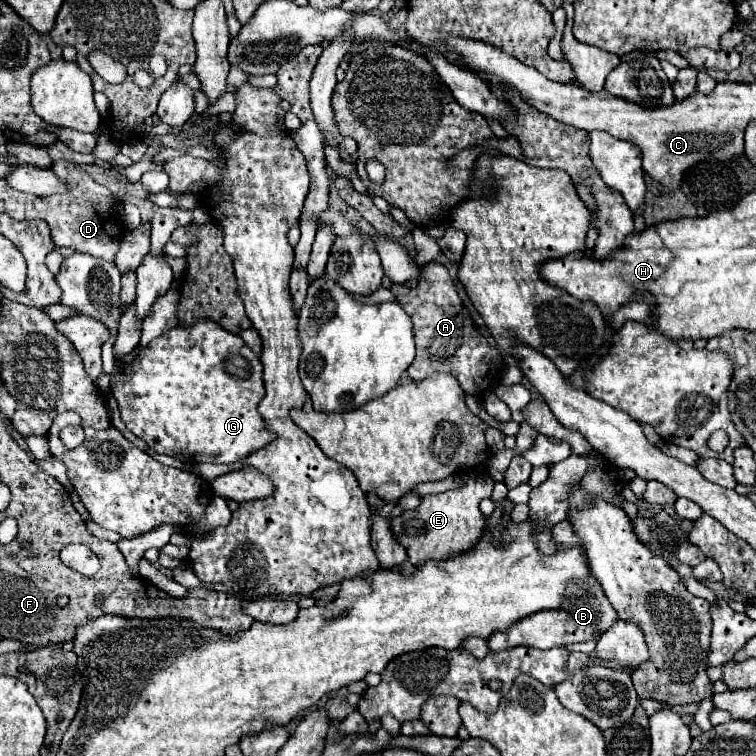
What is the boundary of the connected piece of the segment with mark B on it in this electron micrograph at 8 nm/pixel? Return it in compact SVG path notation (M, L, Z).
M591 573L589 579L585 581L568 584L564 601L559 609L542 610L533 615L527 615L527 619L519 619L517 623L513 623L513 627L507 627L505 631L495 631L487 639L487 643L491 651L503 651L503 649L517 647L517 645L551 649L551 647L567 645L567 643L593 641L599 631L607 631L615 621L617 621L617 611L613 609L599 581Z

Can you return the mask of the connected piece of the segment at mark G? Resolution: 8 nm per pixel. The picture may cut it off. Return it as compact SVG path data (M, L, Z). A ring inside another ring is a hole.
M201 321L201 323L189 325L189 327L177 325L177 327L169 329L169 331L165 331L165 335L153 339L147 347L137 347L129 355L117 359L115 361L115 369L111 373L111 393L113 393L113 397L119 403L121 419L127 425L127 429L131 433L135 433L137 437L141 437L155 453L163 453L163 455L171 455L171 457L181 457L181 459L189 457L189 463L207 463L207 461L211 461L211 463L235 463L235 461L251 455L253 451L261 449L263 445L267 445L269 441L275 439L275 433L271 433L265 427L265 421L261 419L261 415L257 411L259 401L265 397L265 387L263 387L261 375L263 375L263 365L261 365L259 357L247 347L247 343L239 335L233 335L233 333L225 331L221 325L217 325L213 321Z

